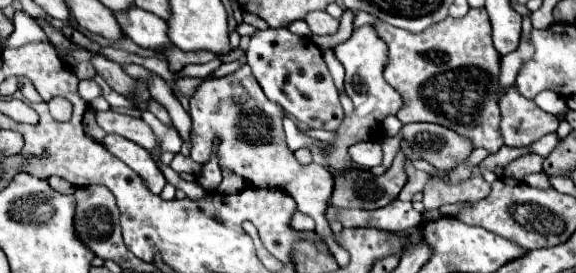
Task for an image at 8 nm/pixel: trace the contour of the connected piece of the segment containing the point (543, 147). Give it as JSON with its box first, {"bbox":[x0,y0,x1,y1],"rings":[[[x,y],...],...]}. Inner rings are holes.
{"bbox":[531,133,559,157],"rings":[[[551,133],[551,135],[545,135],[543,139],[535,141],[535,143],[531,145],[531,151],[537,153],[537,155],[541,155],[541,157],[547,157],[547,155],[557,147],[557,143],[559,143],[557,133]]]}

